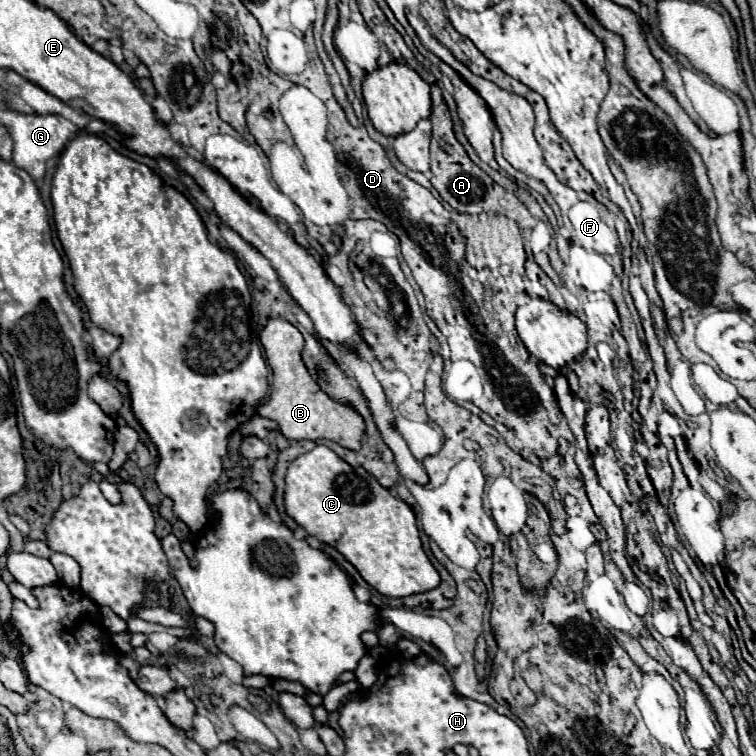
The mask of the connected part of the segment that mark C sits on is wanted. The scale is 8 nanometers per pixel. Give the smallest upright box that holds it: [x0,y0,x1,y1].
[284,446,440,598]

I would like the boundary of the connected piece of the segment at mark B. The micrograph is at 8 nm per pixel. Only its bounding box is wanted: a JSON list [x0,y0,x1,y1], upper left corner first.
[258,318,364,450]

